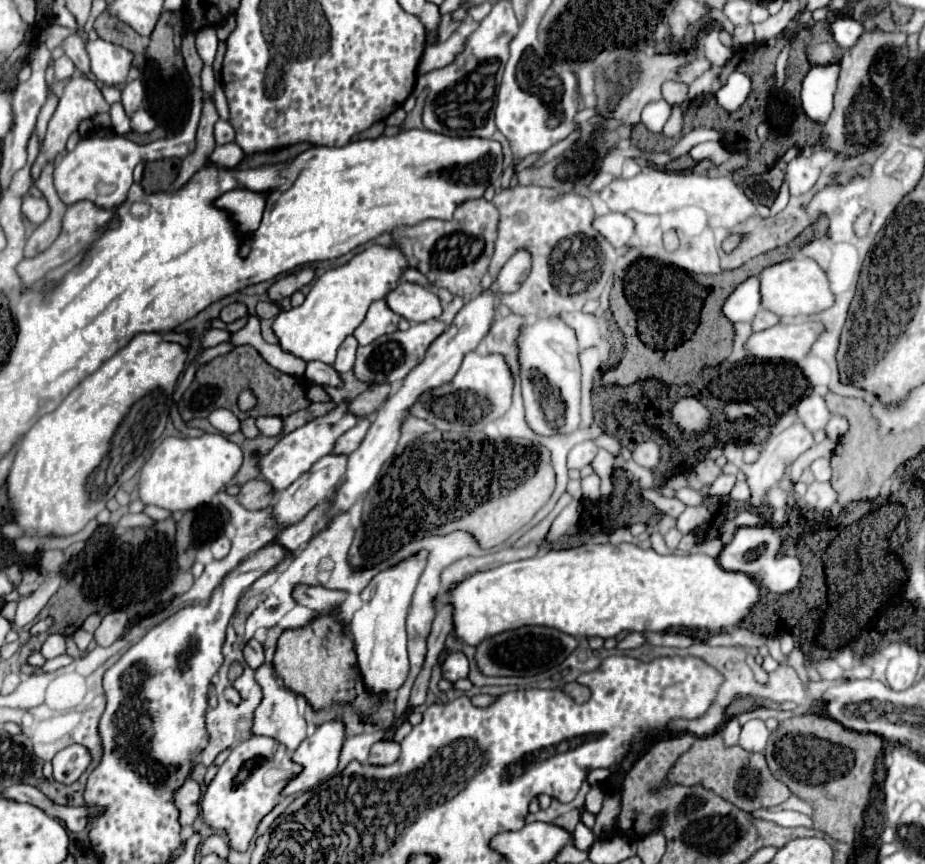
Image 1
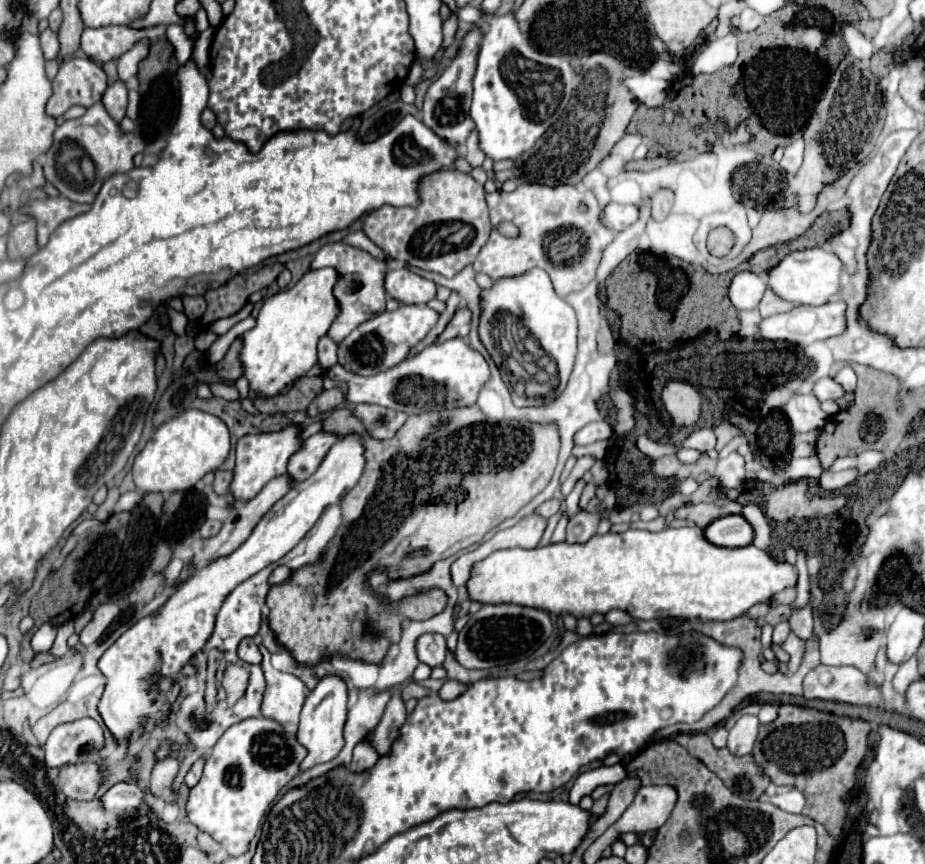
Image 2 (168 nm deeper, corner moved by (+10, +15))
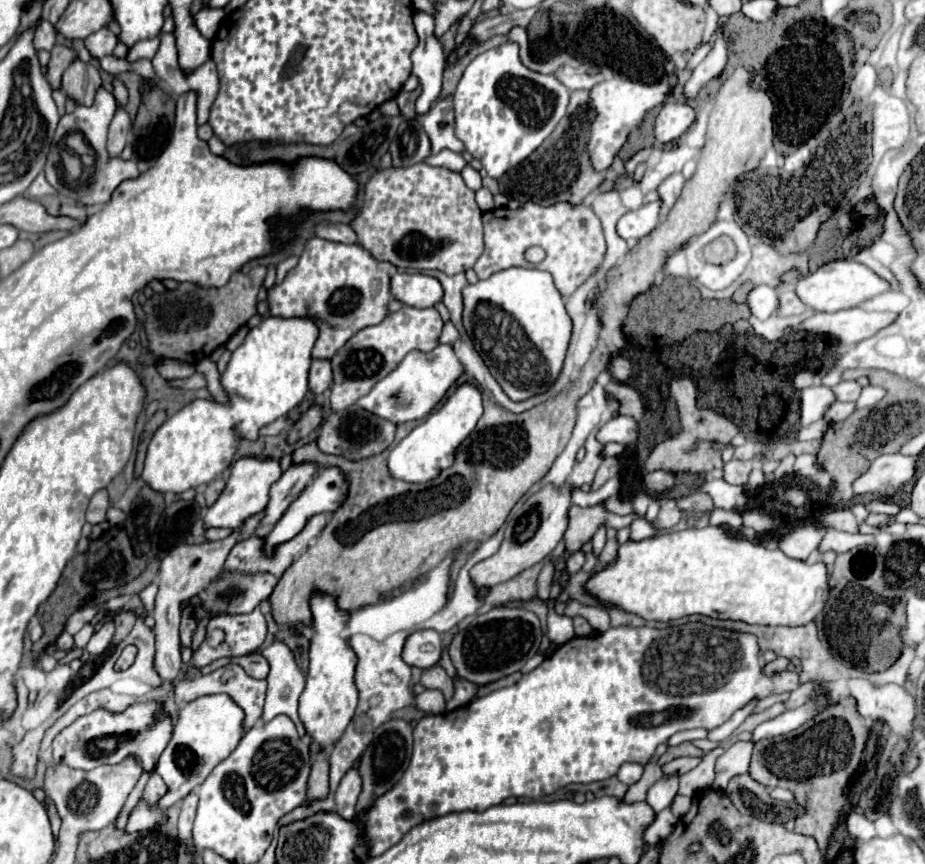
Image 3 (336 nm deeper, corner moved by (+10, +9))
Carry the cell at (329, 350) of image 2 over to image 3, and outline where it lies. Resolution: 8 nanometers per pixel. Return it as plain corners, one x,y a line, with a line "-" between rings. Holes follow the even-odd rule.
314,359
310,369
310,389
312,393
322,393
332,385
332,367
328,359

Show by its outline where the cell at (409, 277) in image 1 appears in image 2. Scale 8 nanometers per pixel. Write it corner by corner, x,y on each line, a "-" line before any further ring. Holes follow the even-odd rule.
350,231
342,241
348,243
348,245
354,245
354,247
358,247
358,249
364,249
364,251
368,251
370,255
374,255
374,257
378,257
378,259
388,259
362,231

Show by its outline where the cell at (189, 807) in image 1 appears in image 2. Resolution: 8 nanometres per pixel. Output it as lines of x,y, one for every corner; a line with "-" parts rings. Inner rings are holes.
166,759
154,765
152,769
152,777
150,777
150,793
154,795
172,795
172,781
178,773
178,761
176,759

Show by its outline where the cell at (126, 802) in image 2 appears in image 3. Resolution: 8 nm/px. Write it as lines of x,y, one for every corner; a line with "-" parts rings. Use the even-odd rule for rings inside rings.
206,695
206,697
198,697
190,703
186,703
182,707
178,721
176,721
172,739
166,745
166,749
162,751
157,766
153,772
142,772
139,781
130,792
117,817
116,826
125,828
130,812
140,800
144,785
154,772
158,773
163,778
164,783
168,785
168,791
158,801
158,807
168,809
170,805
174,805
182,797
186,797
196,785
200,785
210,775
210,771
216,763
220,763
222,759
226,759
234,751
234,747
240,741
242,731
244,731
242,719
244,719
242,709
228,695

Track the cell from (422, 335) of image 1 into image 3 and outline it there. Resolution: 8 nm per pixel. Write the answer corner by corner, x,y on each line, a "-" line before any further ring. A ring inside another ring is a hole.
404,305
396,313
388,313
386,319
378,325
366,327
358,331
334,357
332,357
332,371
334,371
334,383
332,383
332,409
342,411
356,403
362,395
366,395
380,379
384,379
388,373
392,373
402,359
418,349
418,351
432,351
438,345
438,337
442,331
444,321
440,319
440,313
430,309
414,309

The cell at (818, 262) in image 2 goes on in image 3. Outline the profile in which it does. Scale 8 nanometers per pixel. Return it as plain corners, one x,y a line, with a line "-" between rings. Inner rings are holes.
840,259
840,261
830,261
820,265
814,273
808,273
806,277
798,279
794,285
794,291
798,299
814,309
814,311
840,311
840,309
850,309
860,305
864,299
870,299
878,293
884,293
888,289
888,283
874,275
868,267
852,261
852,259

